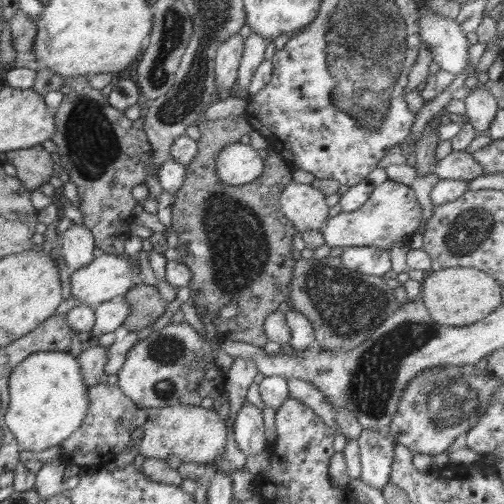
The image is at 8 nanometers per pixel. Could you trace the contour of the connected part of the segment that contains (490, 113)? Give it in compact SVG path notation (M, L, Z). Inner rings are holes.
M486 74L476 89L463 99L467 108L467 118L470 119L469 122L474 127L478 137L487 135L488 127L494 121L494 116L498 110L494 96L486 87L483 87L484 81L488 77L489 74Z

